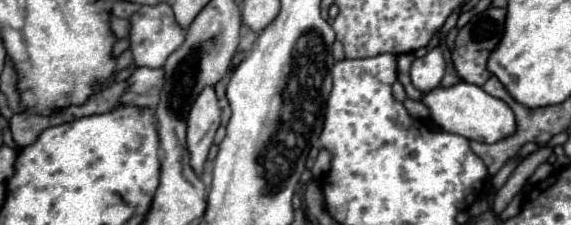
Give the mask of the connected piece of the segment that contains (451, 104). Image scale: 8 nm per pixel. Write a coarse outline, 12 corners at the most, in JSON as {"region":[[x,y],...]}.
{"region":[[480,86],[422,94],[432,120],[468,140],[498,142],[514,112]]}

